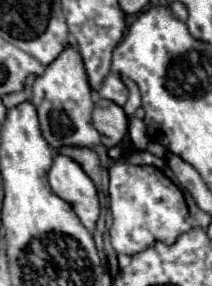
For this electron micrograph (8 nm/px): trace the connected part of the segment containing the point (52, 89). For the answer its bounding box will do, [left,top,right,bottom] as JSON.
[31,44,101,146]

